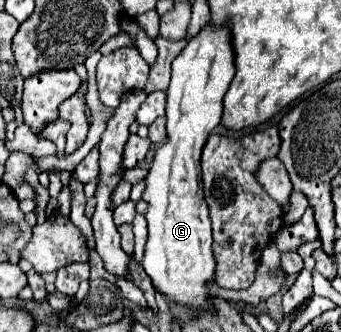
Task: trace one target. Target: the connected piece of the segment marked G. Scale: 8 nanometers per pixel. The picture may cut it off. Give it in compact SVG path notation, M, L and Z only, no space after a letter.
M206 23L172 63L172 81L166 103L168 141L156 151L142 193L142 199L148 201L148 241L142 259L144 271L160 293L198 309L208 307L206 281L214 279L214 255L210 249L212 229L208 205L202 195L200 153L212 129L222 121L222 99L234 73L236 63L230 27Z

